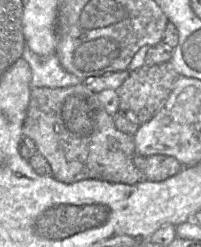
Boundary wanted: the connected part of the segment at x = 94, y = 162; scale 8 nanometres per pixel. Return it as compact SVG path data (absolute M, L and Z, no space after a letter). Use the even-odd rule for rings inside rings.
M83 83L62 88L32 88L22 134L35 142L38 153L46 158L52 168L53 177L60 182L75 183L94 179L133 185L144 178L143 172L133 163L136 153L133 136L116 128L113 116L105 111L98 94Z

